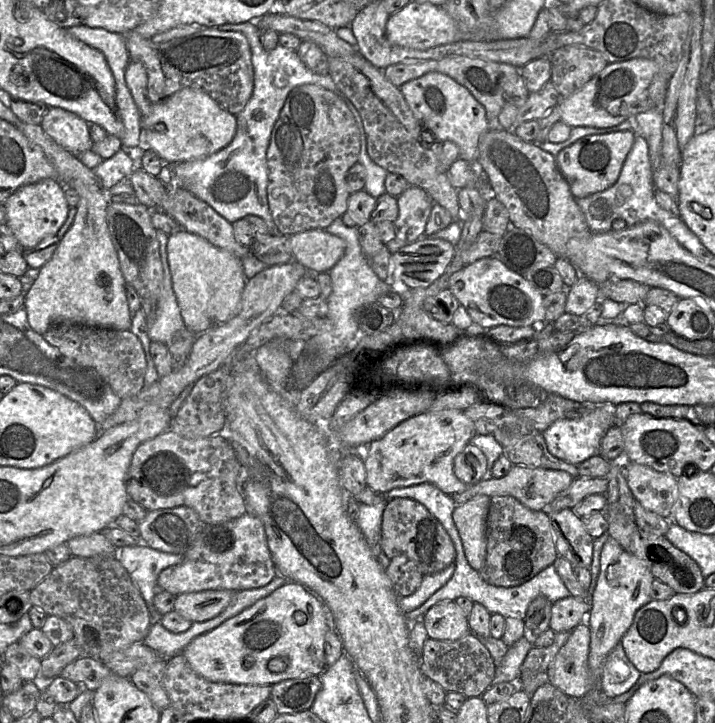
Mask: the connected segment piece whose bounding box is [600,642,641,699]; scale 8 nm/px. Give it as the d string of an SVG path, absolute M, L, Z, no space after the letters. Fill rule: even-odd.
M620 642L605 661L600 690L607 698L615 698L628 692L640 676L641 673L629 661Z

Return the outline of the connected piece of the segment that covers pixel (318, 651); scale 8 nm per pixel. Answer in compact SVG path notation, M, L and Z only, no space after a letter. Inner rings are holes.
M289 580L286 584L273 591L267 597L258 600L249 608L246 608L234 617L227 619L215 629L194 638L181 653L185 656L193 671L208 681L217 683L273 686L274 684L277 684L283 680L321 675L327 669L328 665L326 664L325 660L325 635L328 630L329 627L321 601L308 592L302 584ZM271 661L275 661L276 666L283 666L283 670L269 669L269 663Z

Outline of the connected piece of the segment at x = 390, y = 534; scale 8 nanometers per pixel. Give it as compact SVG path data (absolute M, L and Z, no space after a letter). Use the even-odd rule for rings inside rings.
M397 497L387 501L379 547L389 559L406 555L424 576L442 571L454 563L456 557L454 544L440 521L424 505L410 498Z

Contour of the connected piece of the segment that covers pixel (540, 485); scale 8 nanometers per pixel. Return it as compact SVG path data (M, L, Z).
M513 465L506 476L501 478L486 477L474 485L469 485L463 492L451 496L456 505L461 505L478 494L484 494L490 498L512 496L527 508L539 511L550 504L560 492L567 489L573 480L574 478L570 474L562 470Z

